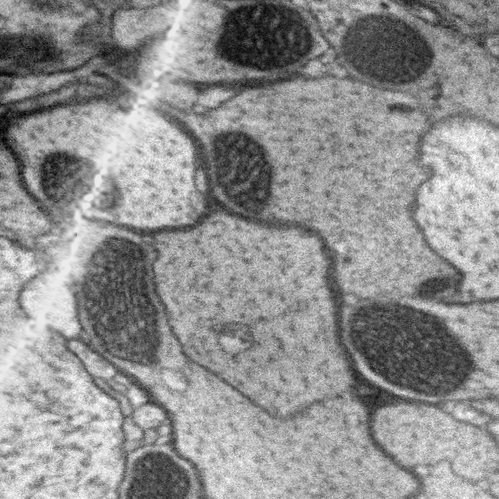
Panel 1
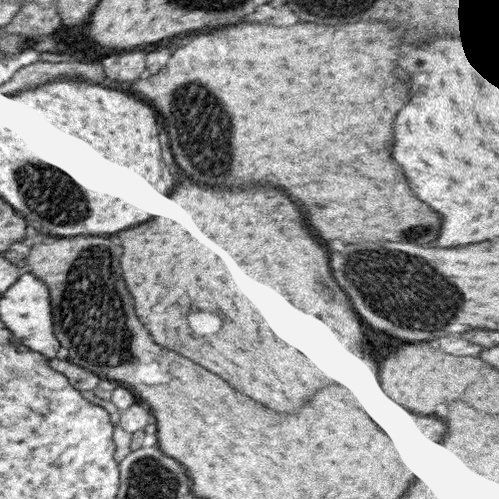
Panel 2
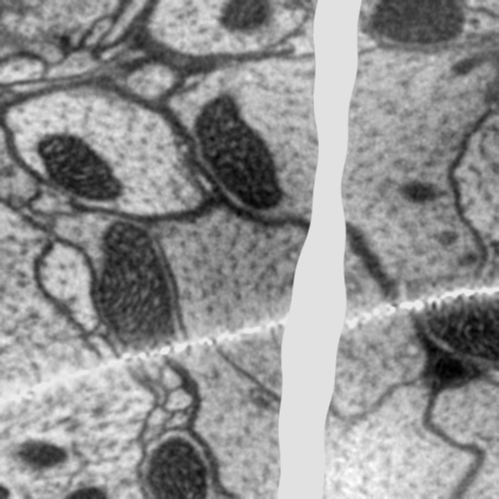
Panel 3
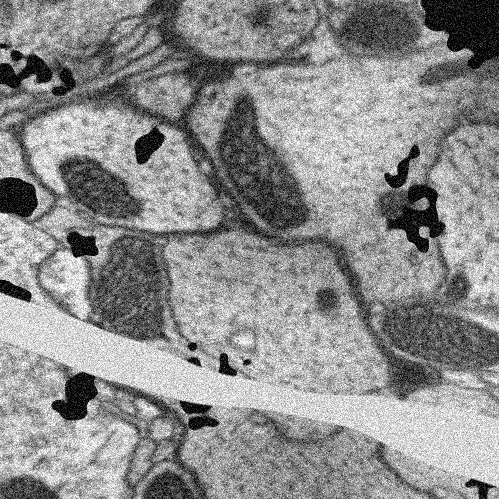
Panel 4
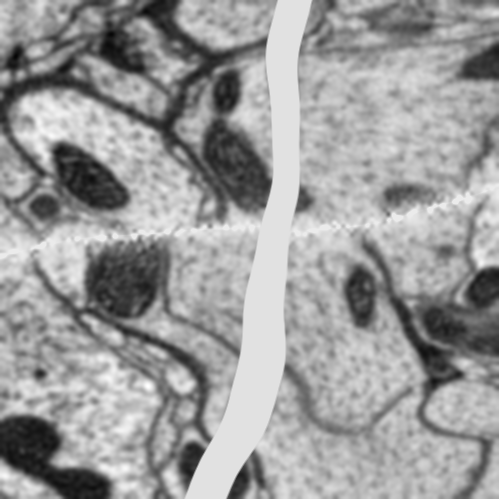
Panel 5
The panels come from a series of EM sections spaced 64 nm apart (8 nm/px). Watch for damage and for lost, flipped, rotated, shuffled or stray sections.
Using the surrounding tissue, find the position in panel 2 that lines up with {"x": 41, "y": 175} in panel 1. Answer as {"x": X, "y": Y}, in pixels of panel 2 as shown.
{"x": 13, "y": 181}

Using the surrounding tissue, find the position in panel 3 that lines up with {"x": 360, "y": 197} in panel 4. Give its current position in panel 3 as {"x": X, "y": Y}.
{"x": 371, "y": 185}

